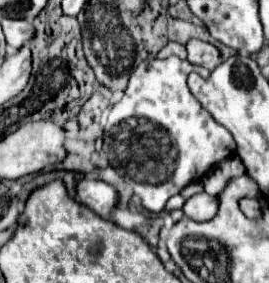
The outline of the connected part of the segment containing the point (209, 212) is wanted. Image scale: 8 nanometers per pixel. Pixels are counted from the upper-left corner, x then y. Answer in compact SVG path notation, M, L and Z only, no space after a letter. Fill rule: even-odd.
M198 193L186 201L184 213L194 221L210 221L210 217L218 213L218 197L212 197L208 193Z

